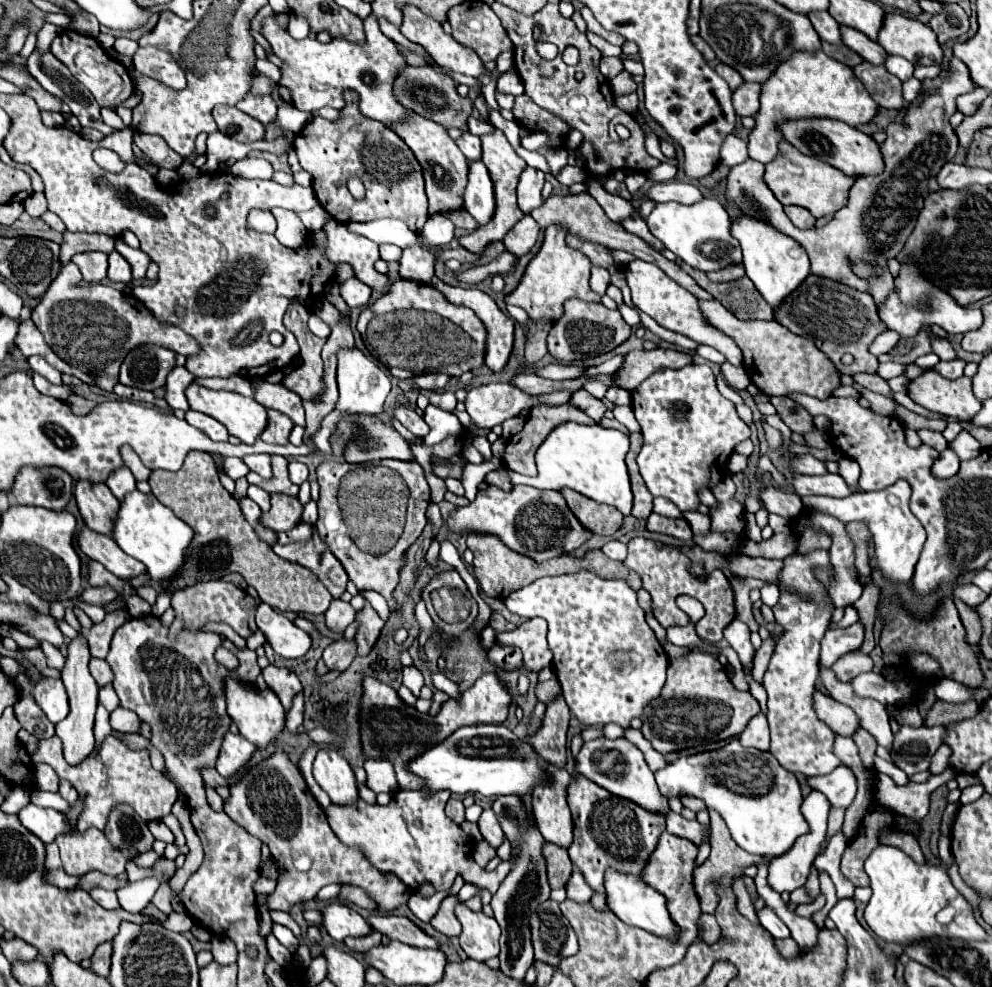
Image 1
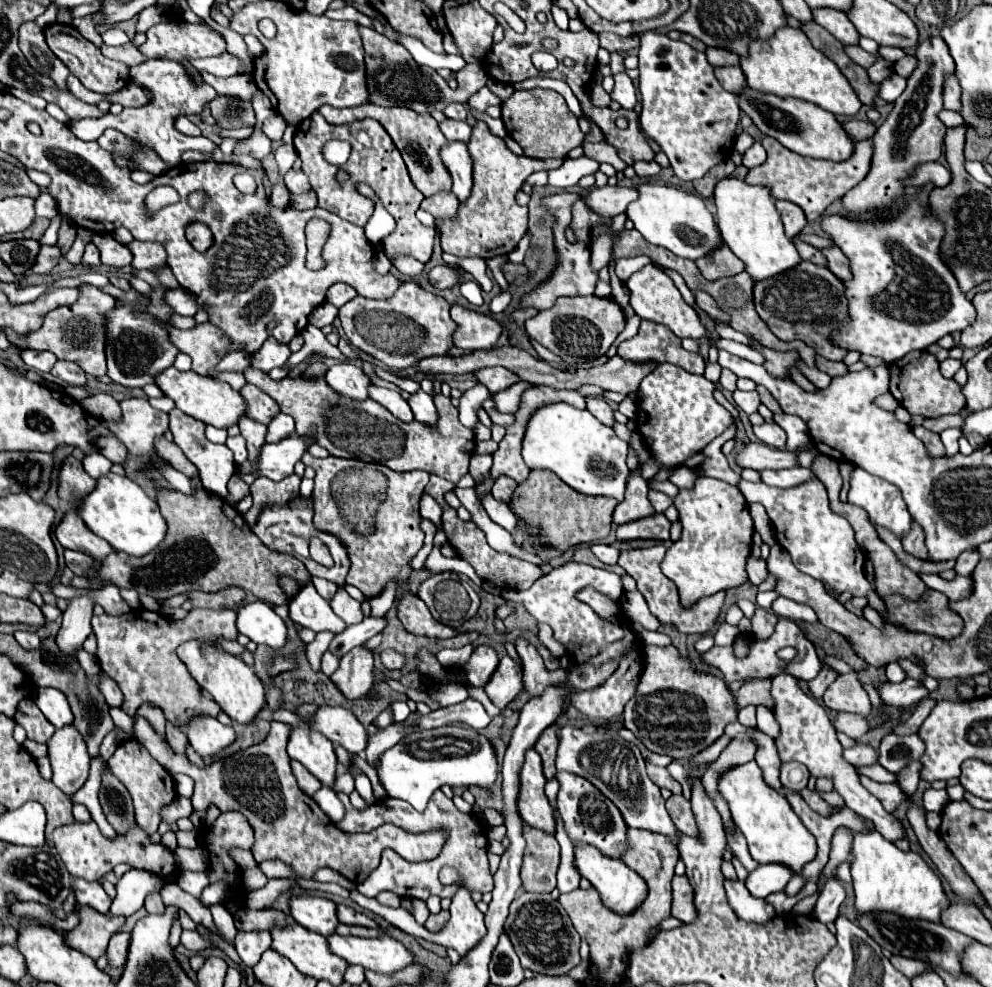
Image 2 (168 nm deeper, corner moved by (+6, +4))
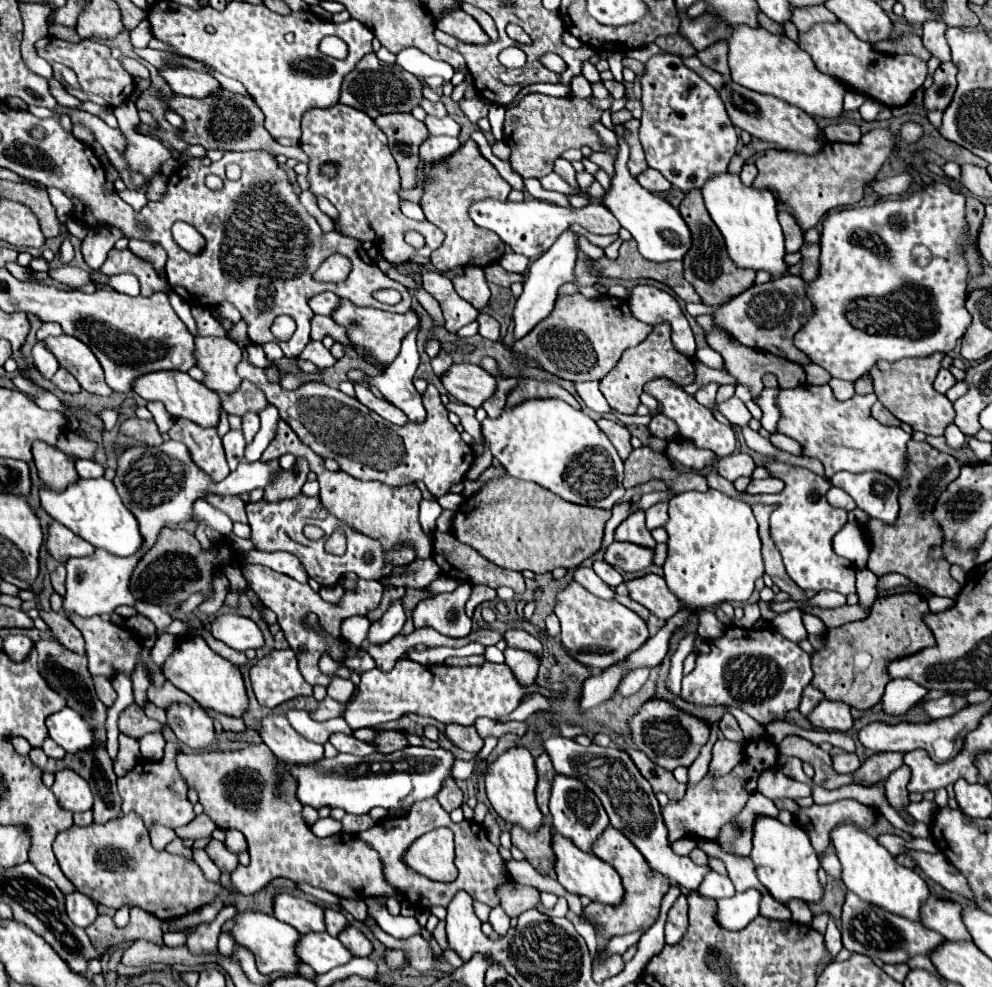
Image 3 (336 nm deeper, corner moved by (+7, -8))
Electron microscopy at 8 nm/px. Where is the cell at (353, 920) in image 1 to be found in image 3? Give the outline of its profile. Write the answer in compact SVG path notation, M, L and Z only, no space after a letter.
M287 893L275 899L275 917L295 927L301 935L325 931L325 911L307 899L299 899Z

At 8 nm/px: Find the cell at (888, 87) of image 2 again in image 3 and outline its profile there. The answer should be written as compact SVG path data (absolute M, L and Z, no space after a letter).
M867 99L867 101L859 107L859 113L861 113L861 117L863 117L865 121L875 121L883 109L887 109L883 103L873 101L873 99Z

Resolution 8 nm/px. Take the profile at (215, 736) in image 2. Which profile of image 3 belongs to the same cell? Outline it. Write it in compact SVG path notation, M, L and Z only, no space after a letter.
M171 705L167 707L167 725L179 741L191 749L207 749L219 743L213 729L213 719L199 707Z

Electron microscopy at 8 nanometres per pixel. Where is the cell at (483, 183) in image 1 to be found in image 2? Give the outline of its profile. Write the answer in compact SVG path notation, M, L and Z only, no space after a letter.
M446 143L446 147L442 147L442 163L452 177L452 193L460 201L466 201L472 189L472 159L466 143Z

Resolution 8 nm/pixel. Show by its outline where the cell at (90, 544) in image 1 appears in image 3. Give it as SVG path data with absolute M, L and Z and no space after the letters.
M53 521L49 527L47 549L59 563L65 563L71 557L85 557L95 553L95 547L91 543L87 543L85 539L81 539L79 535L75 535L57 521Z

